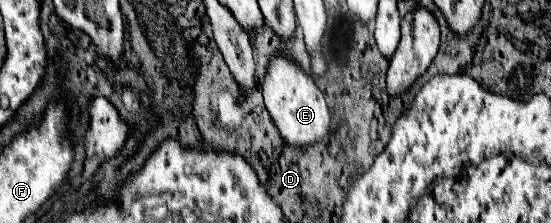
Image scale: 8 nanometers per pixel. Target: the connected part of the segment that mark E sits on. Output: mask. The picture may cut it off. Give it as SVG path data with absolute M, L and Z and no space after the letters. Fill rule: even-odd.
M278 52L270 56L264 80L260 82L260 90L264 96L264 104L276 122L280 136L292 146L308 146L312 142L320 142L322 138L332 134L330 112L324 100L324 94L314 82L314 76L300 68L286 52Z

